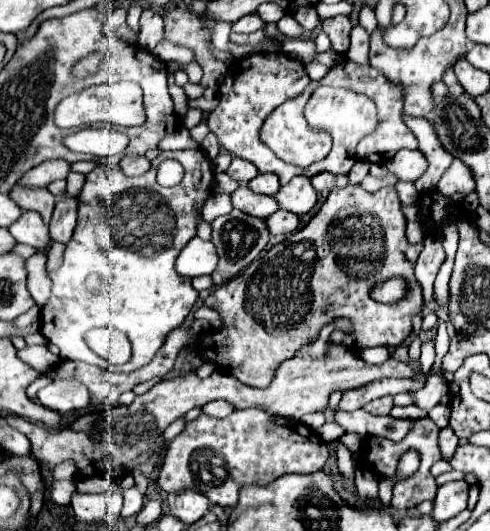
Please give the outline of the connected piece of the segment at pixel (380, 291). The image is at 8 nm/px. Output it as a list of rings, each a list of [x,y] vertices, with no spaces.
[[[391,278],[379,286],[375,286],[375,290],[371,292],[371,296],[377,300],[377,302],[385,302],[385,304],[391,304],[391,302],[397,302],[405,296],[407,292],[407,286],[405,286],[405,280],[403,278]]]

